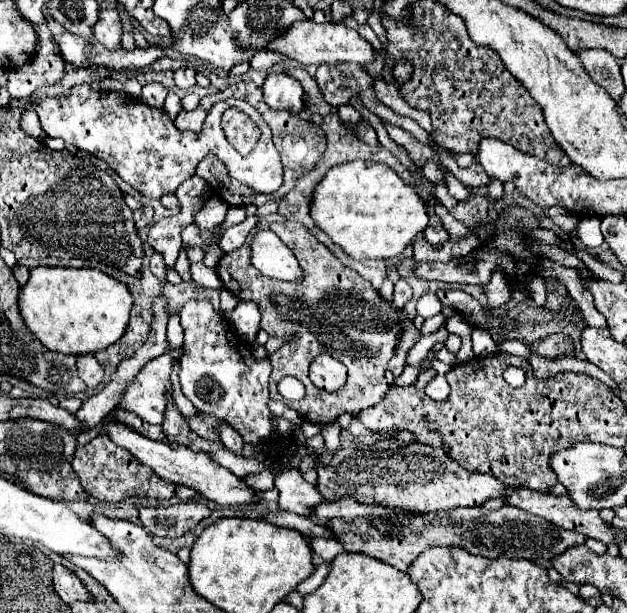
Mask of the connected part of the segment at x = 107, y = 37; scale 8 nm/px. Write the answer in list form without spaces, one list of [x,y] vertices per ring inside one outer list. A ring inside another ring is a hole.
[[[103,9],[99,21],[93,27],[93,37],[103,43],[107,49],[117,49],[121,39],[121,17],[115,9]]]

